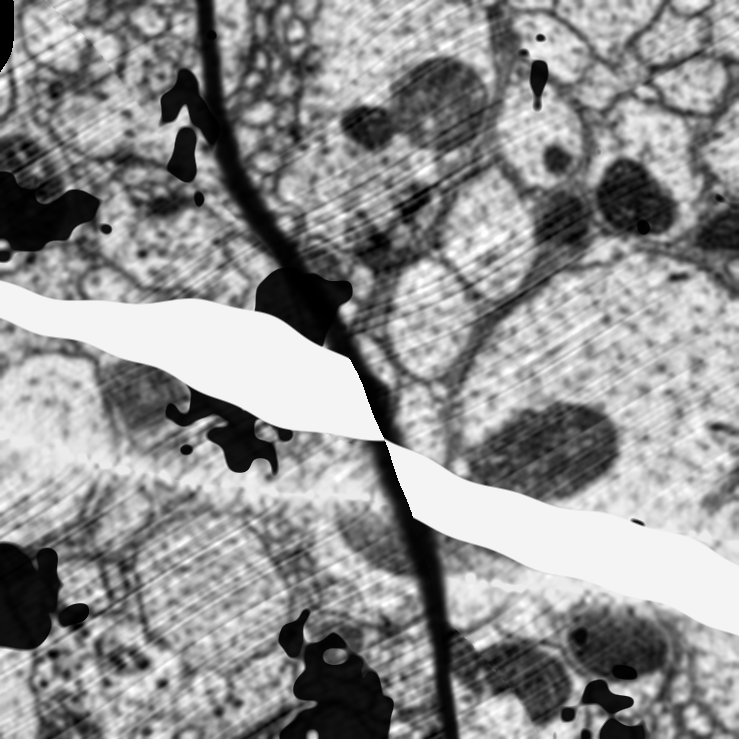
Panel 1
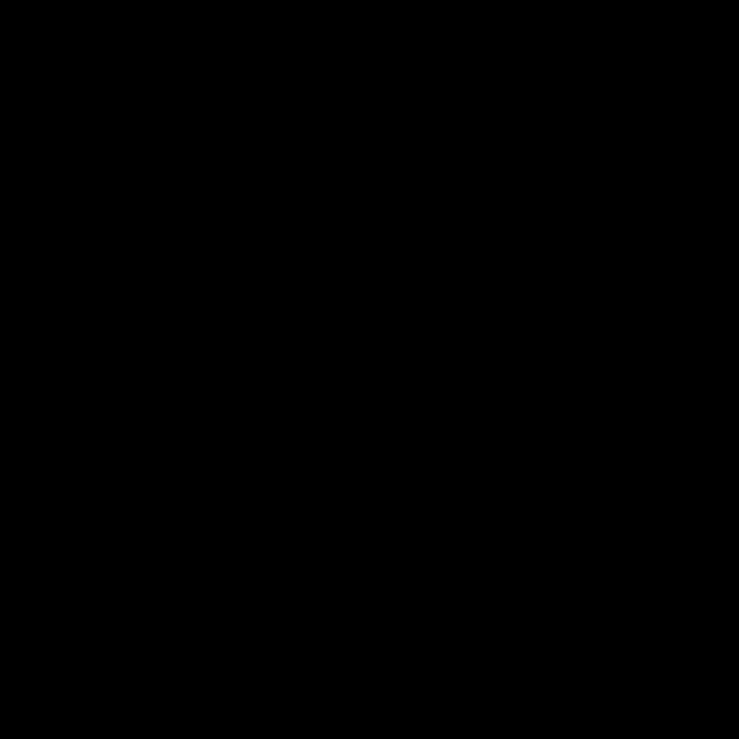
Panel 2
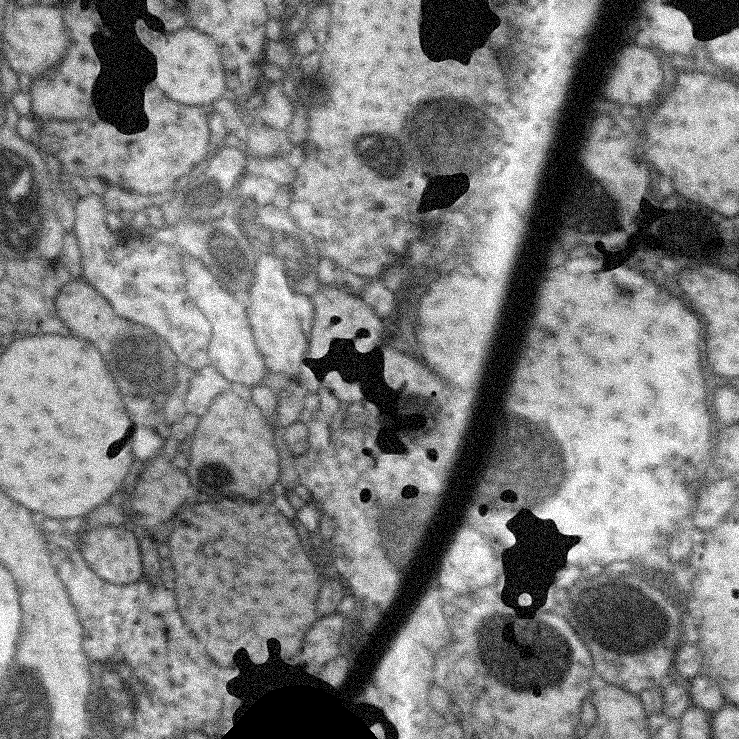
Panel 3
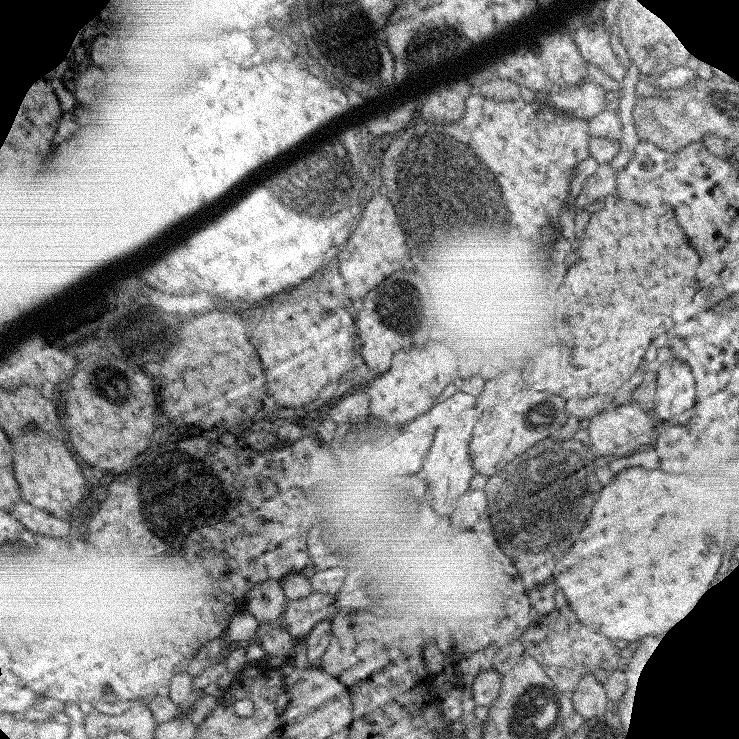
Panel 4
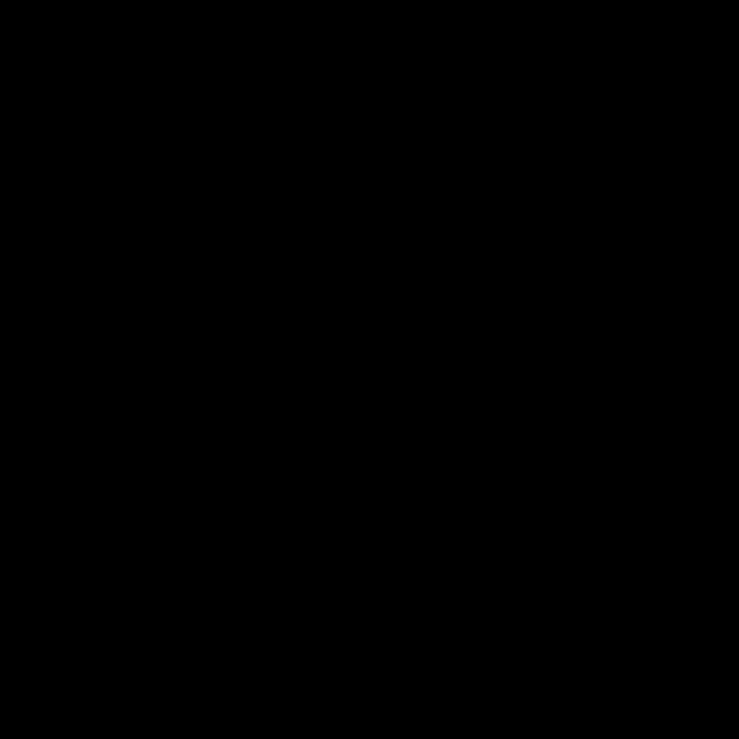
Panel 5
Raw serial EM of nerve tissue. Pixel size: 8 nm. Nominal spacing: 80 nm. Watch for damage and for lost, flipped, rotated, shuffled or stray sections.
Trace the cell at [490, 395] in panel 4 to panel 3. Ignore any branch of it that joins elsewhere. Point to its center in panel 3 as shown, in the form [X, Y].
[232, 351]

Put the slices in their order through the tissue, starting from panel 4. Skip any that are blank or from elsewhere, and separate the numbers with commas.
4, 1, 3

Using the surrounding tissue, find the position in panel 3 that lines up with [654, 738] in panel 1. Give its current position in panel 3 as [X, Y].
[664, 712]

